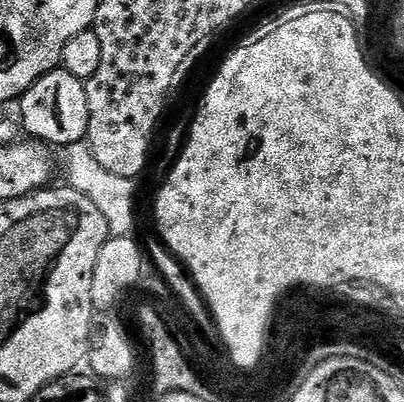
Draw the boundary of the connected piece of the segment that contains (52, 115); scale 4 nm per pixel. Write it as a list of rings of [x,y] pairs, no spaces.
[[[65,69],[49,71],[44,77],[36,81],[22,95],[22,123],[31,140],[41,141],[55,148],[70,148],[73,143],[80,143],[86,139],[90,118],[88,117],[88,97],[83,80],[72,77]]]

